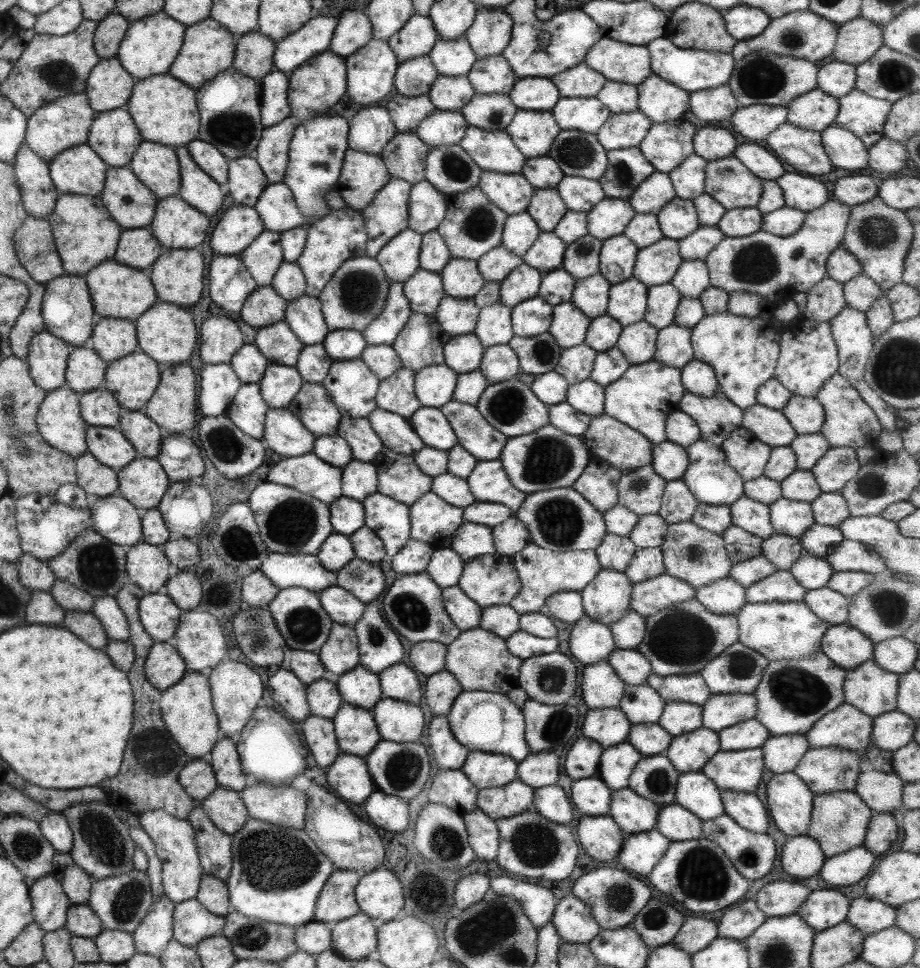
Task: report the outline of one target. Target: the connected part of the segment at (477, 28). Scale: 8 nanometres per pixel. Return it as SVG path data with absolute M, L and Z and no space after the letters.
M478 8L473 23L465 31L475 58L499 55L510 39L511 18L499 10Z

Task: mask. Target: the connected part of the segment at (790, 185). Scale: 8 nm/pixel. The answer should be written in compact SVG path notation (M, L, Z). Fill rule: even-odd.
M787 172L774 181L779 185L783 198L785 198L785 206L804 213L823 206L830 199L830 195L827 194L829 192L827 186L807 176Z

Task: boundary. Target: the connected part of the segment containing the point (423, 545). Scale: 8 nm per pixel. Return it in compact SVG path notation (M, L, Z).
M409 538L409 541L393 556L391 570L397 576L422 573L426 570L426 566L433 552L433 548L426 542Z

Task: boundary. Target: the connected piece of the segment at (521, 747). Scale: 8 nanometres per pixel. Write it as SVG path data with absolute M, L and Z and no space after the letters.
M462 690L453 700L446 717L455 740L467 750L505 754L515 762L521 762L529 754L529 748L523 740L524 716L521 709L509 701L507 695L482 690Z

